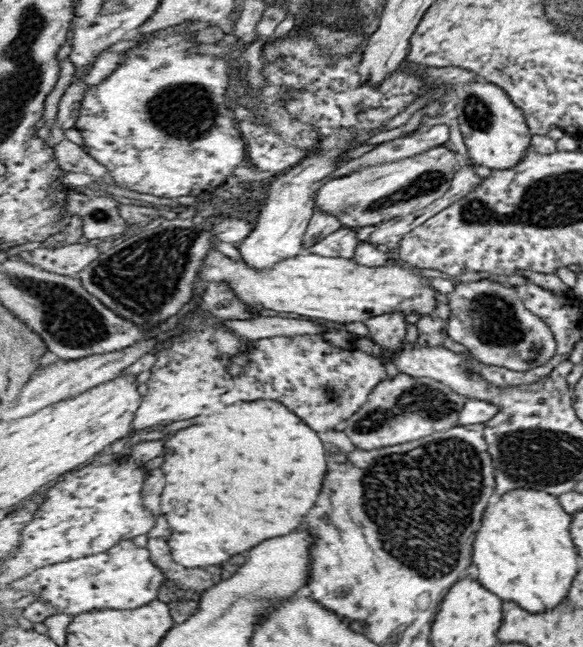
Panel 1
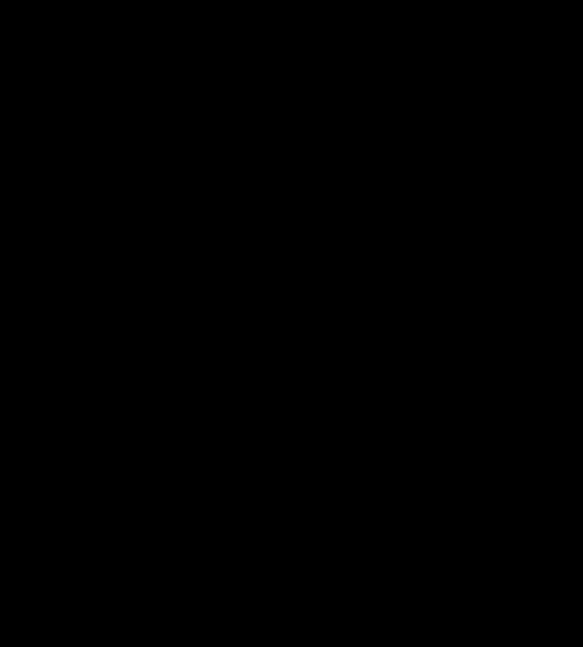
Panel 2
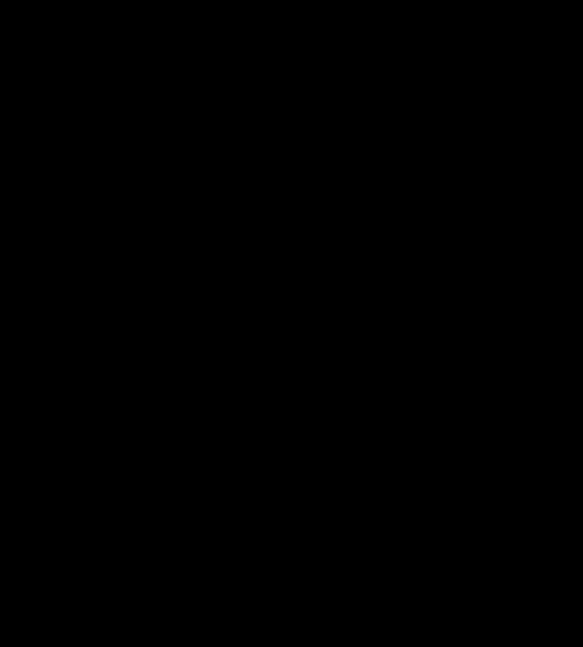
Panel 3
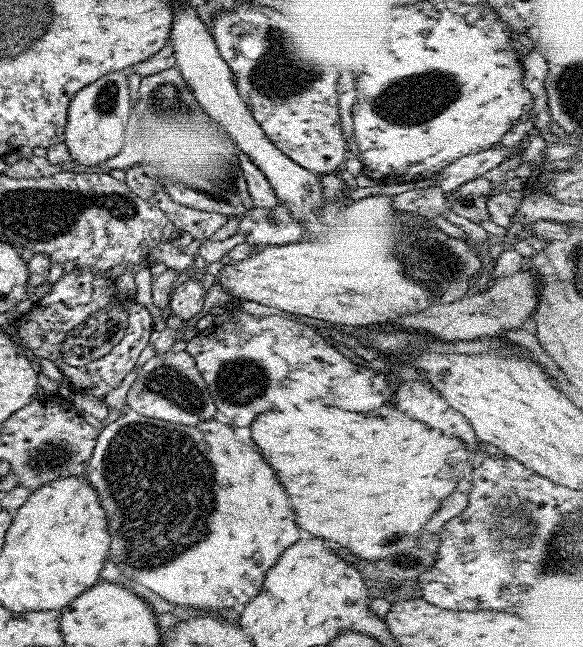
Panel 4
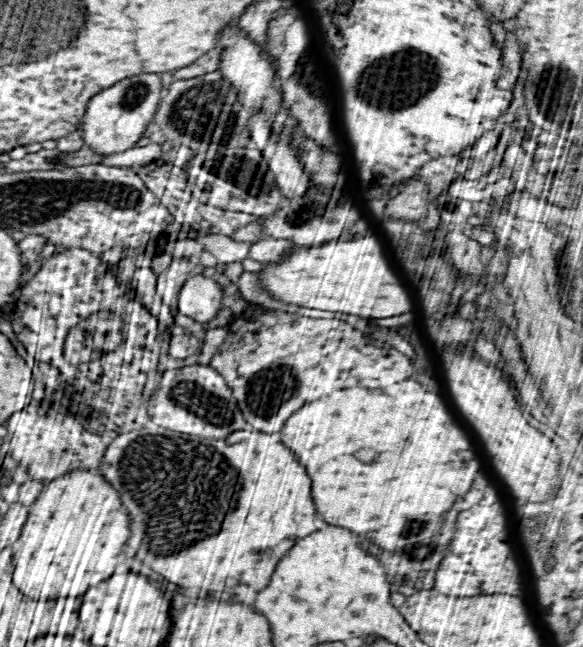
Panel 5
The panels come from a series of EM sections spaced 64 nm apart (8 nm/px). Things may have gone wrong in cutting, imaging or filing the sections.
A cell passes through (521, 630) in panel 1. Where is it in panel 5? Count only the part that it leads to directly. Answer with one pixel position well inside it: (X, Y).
(10, 621)

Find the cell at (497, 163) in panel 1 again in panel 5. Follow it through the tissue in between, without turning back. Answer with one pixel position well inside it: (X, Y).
(117, 116)

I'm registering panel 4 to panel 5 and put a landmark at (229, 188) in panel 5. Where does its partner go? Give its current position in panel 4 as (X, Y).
(211, 188)

